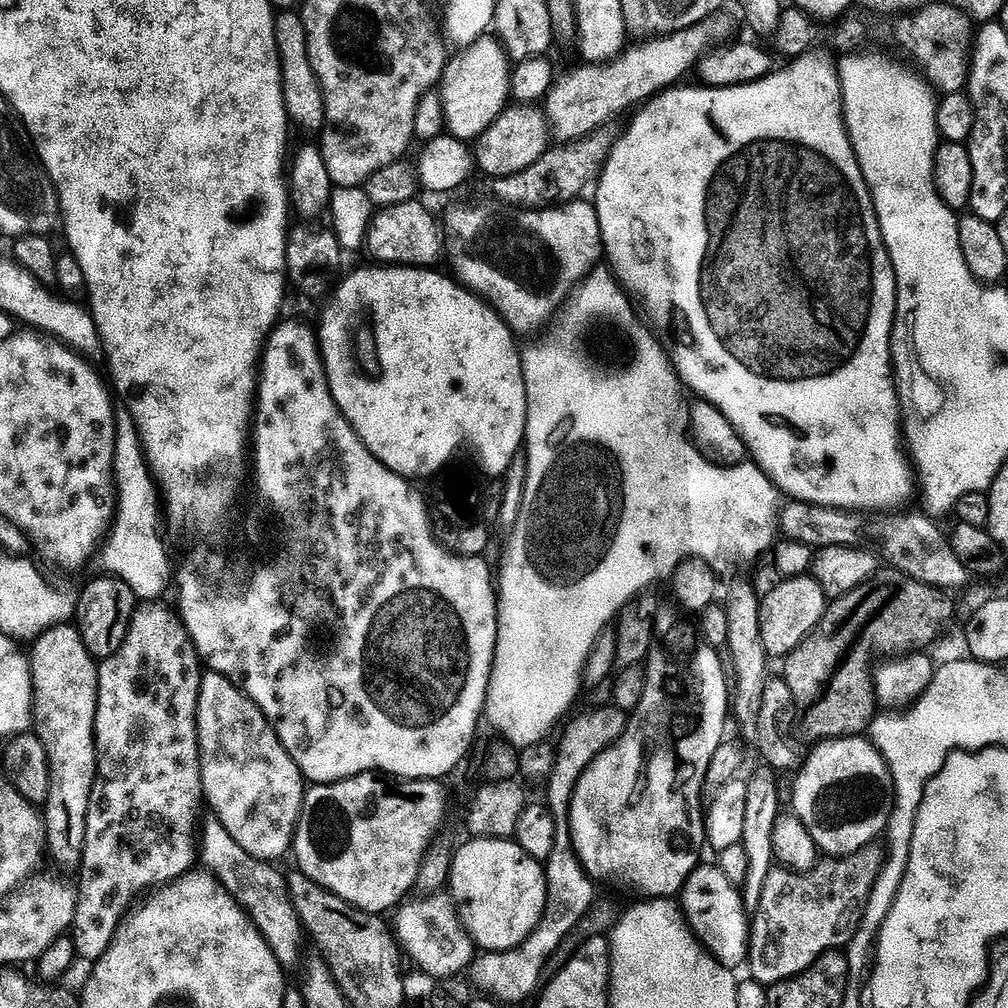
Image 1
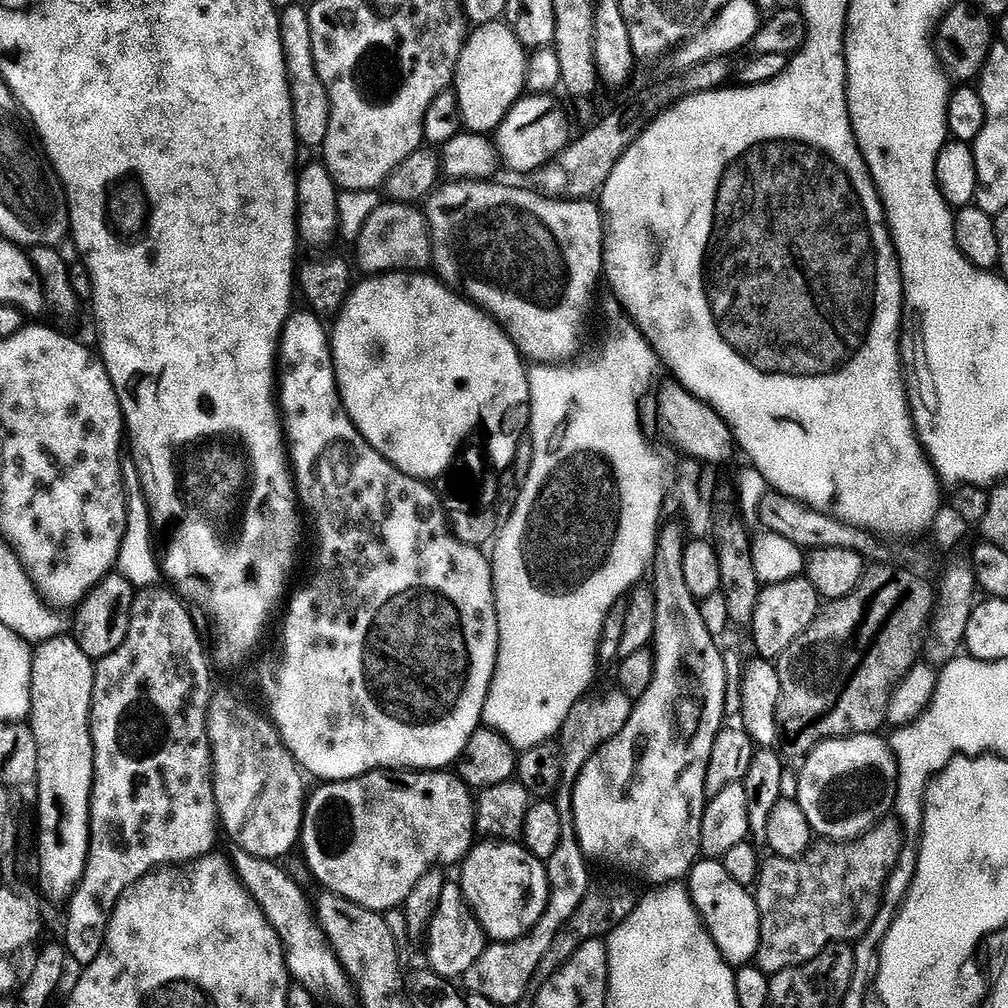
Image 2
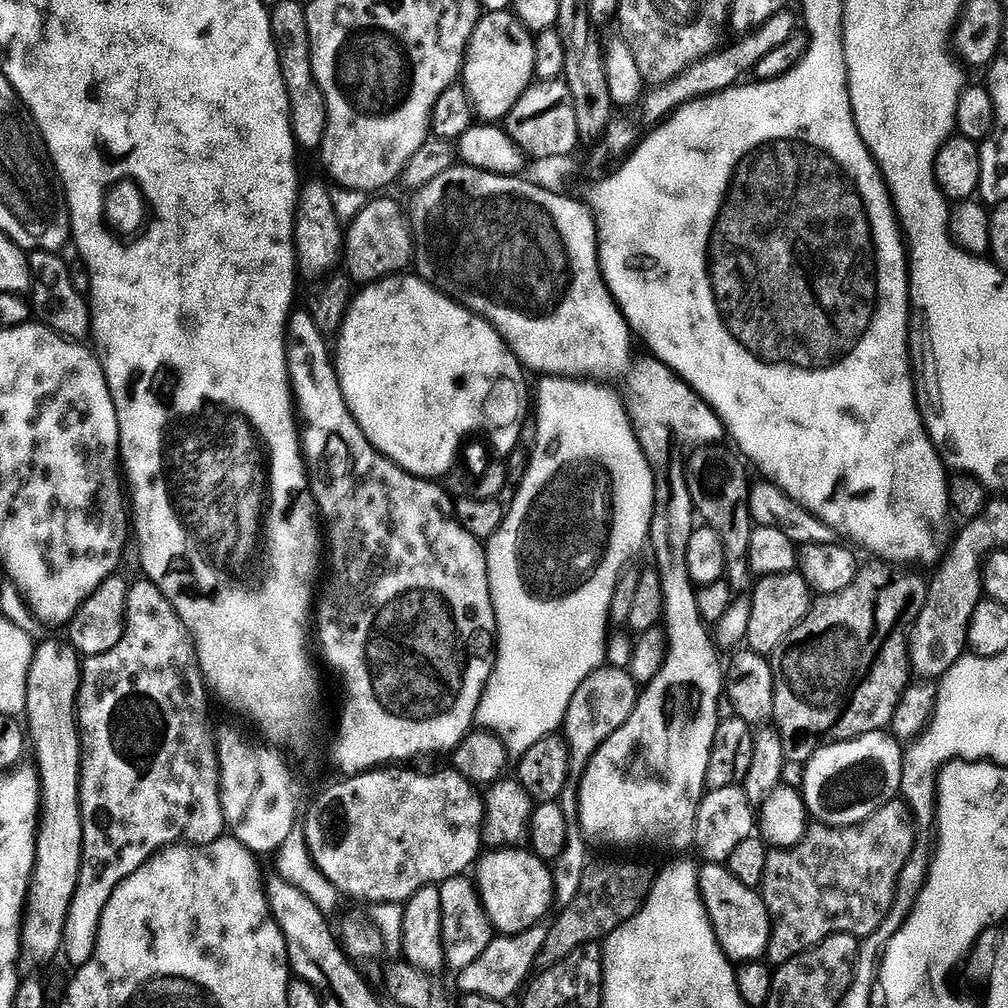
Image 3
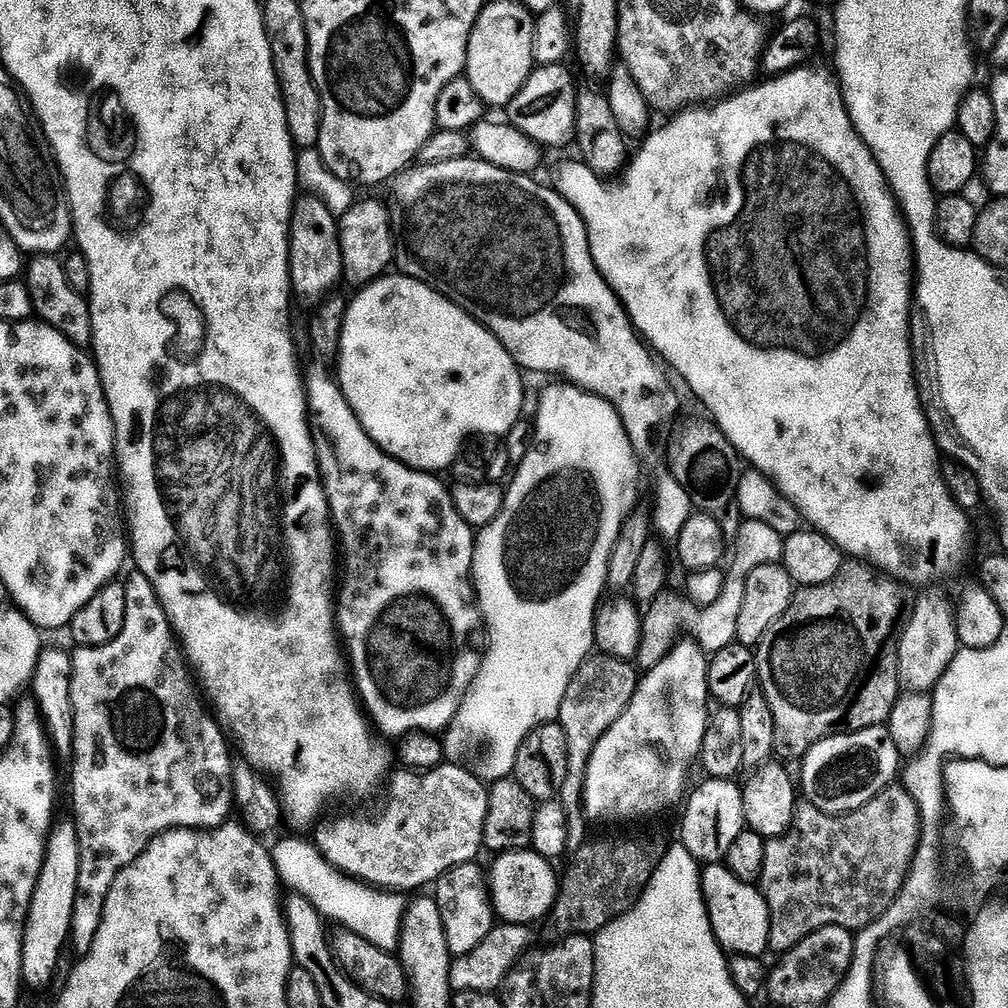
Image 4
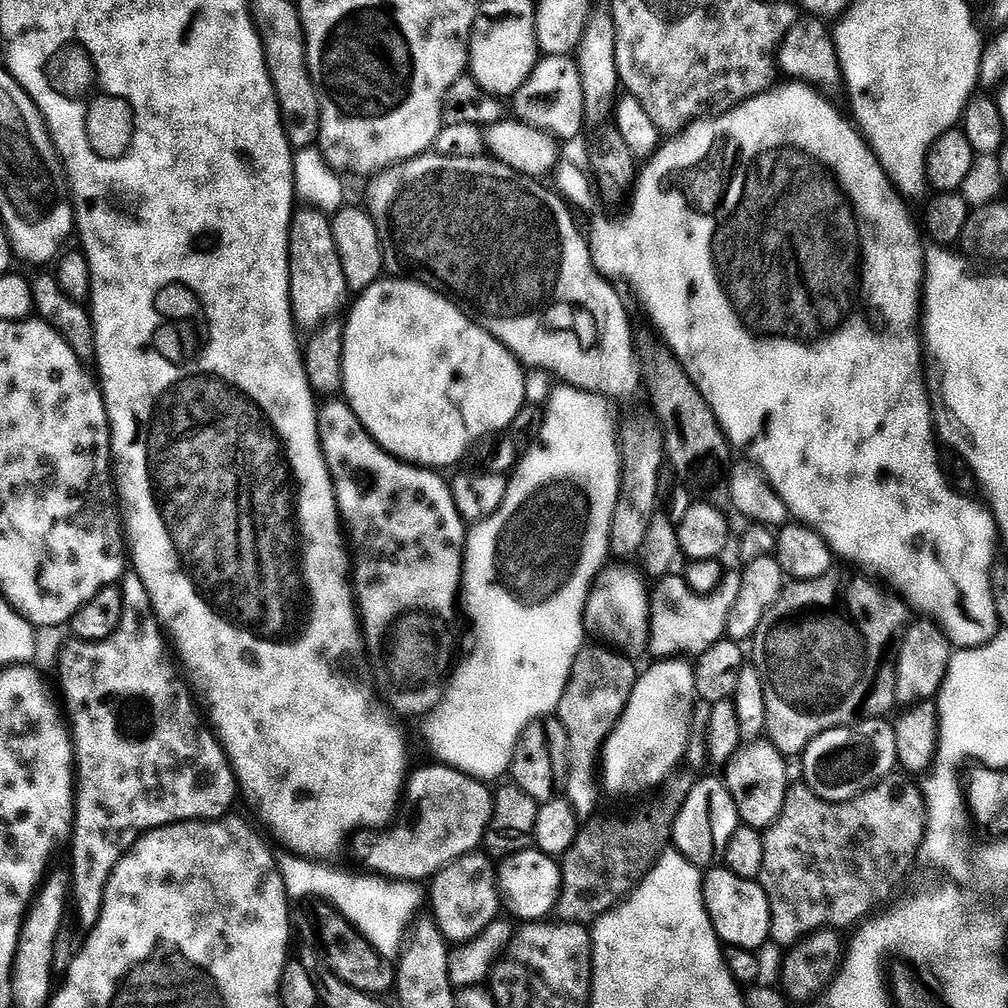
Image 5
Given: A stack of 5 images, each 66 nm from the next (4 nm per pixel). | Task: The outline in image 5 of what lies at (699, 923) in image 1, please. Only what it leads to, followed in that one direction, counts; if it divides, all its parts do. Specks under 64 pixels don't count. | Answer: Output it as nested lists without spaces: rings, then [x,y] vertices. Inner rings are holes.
[[[712,866],[703,873],[704,905],[710,914],[712,928],[716,936],[728,948],[742,948],[755,953],[765,943],[769,943],[772,934],[772,915],[770,902],[755,880],[738,878],[729,868]]]

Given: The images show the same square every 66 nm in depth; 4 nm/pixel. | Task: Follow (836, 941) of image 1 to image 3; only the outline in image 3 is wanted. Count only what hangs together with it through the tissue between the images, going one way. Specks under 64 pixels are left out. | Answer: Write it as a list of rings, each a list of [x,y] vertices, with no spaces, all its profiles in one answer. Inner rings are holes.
[[[903,799],[883,804],[866,822],[849,828],[831,828],[825,824],[813,823],[802,842],[793,848],[778,848],[769,851],[766,858],[766,872],[759,886],[768,911],[768,949],[766,960],[769,965],[779,966],[790,962],[798,954],[818,946],[834,934],[850,934],[865,938],[880,924],[880,915],[892,904],[896,892],[896,879],[912,852],[916,836],[908,821],[908,808]]]

